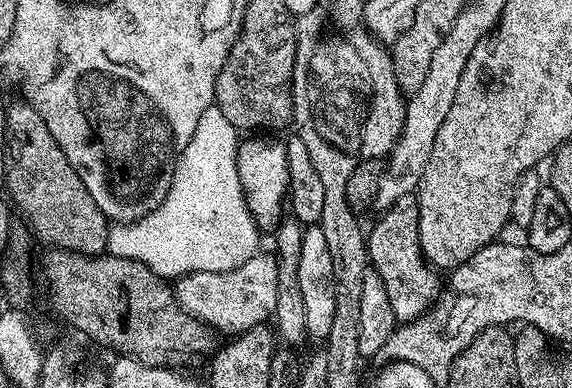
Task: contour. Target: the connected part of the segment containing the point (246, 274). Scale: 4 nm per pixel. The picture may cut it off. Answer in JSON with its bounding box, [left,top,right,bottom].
[173,256,281,335]

